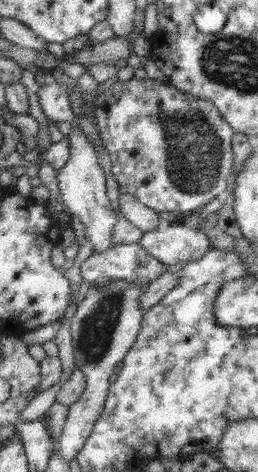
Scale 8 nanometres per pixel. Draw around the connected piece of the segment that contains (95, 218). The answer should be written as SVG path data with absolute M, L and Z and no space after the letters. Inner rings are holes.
M73 125L72 132L66 138L71 146L71 157L57 174L61 200L69 213L72 216L77 215L84 224L87 242L92 244L93 252L101 253L116 246L112 242L112 228L118 222L112 202L108 200L106 176L98 164L97 148L91 143L83 128Z

